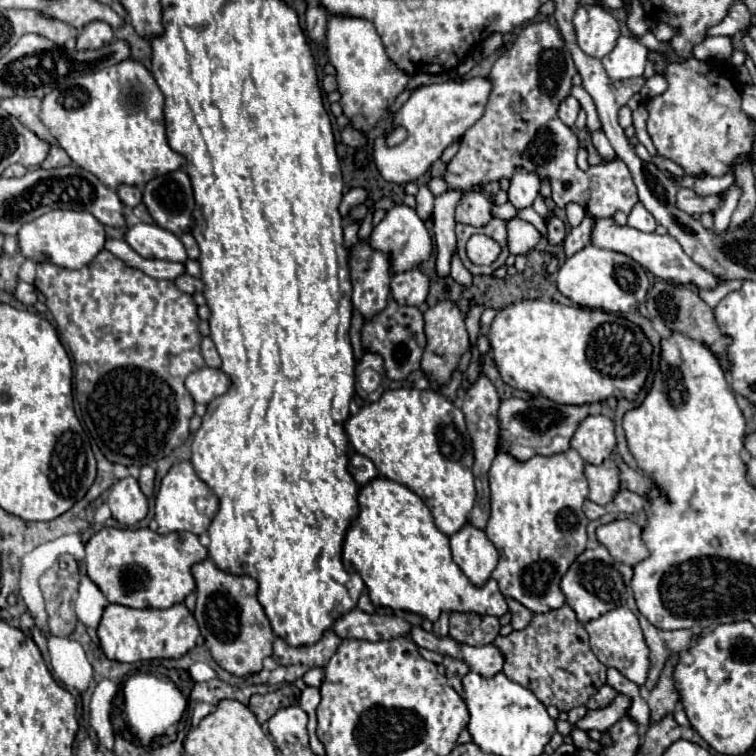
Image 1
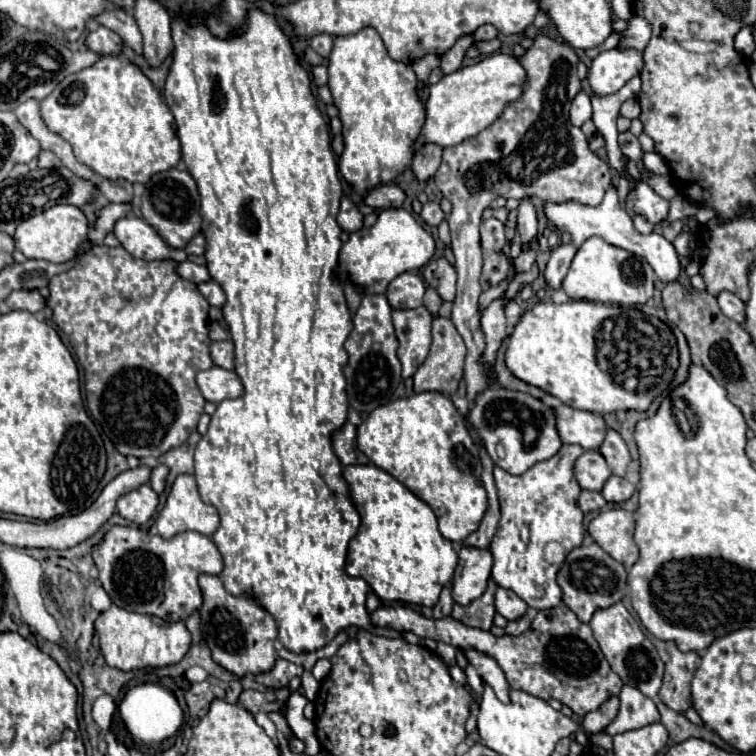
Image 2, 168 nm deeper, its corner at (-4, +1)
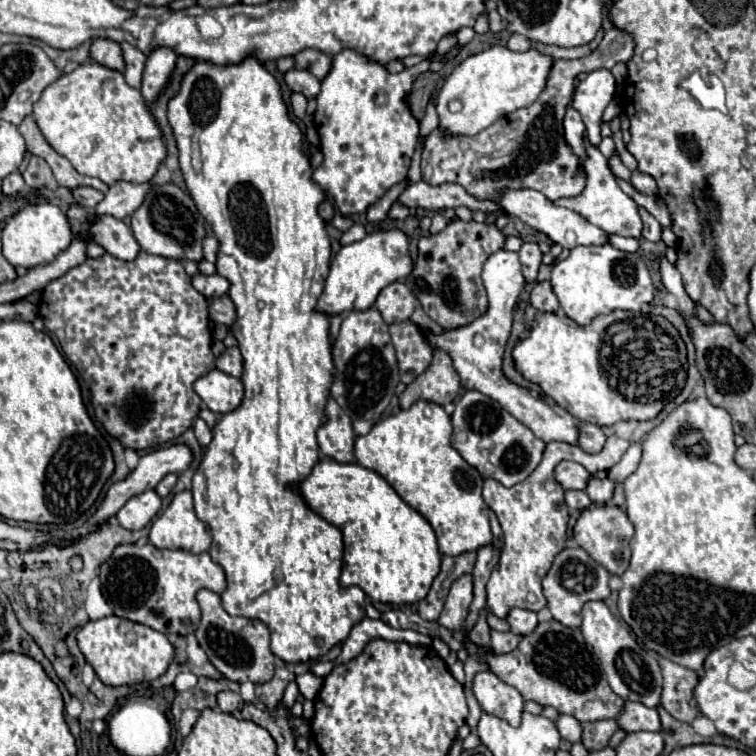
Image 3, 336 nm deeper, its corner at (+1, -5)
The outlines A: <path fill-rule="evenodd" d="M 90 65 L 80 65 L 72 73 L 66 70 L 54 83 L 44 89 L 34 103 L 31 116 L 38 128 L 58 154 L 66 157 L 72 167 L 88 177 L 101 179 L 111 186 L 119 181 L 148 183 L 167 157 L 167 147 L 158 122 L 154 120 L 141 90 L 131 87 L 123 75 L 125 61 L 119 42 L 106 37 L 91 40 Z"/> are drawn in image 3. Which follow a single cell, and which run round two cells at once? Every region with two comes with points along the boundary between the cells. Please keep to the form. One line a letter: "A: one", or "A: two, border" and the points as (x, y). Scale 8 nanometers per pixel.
A: two, border (90, 61), (99, 62), (122, 72)

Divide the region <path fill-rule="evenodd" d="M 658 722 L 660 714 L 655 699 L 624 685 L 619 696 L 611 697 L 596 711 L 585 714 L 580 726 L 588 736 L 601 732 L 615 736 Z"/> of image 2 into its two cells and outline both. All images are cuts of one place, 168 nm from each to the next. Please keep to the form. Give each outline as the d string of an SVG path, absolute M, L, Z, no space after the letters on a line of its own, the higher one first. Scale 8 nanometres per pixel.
M624 685L618 698L620 701L619 712L615 720L605 728L606 734L615 736L625 733L625 731L660 722L655 699L643 695L639 689Z
M618 696L611 697L596 711L590 711L590 713L585 714L580 721L580 726L588 736L604 732L605 728L615 720L619 707Z

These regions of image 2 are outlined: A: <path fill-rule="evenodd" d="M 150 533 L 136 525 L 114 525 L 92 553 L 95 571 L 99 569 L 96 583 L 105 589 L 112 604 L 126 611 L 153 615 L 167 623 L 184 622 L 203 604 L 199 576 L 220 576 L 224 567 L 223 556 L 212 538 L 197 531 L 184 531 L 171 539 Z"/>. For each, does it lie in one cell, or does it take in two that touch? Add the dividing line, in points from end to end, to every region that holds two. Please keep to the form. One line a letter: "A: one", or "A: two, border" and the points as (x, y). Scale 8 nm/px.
A: one

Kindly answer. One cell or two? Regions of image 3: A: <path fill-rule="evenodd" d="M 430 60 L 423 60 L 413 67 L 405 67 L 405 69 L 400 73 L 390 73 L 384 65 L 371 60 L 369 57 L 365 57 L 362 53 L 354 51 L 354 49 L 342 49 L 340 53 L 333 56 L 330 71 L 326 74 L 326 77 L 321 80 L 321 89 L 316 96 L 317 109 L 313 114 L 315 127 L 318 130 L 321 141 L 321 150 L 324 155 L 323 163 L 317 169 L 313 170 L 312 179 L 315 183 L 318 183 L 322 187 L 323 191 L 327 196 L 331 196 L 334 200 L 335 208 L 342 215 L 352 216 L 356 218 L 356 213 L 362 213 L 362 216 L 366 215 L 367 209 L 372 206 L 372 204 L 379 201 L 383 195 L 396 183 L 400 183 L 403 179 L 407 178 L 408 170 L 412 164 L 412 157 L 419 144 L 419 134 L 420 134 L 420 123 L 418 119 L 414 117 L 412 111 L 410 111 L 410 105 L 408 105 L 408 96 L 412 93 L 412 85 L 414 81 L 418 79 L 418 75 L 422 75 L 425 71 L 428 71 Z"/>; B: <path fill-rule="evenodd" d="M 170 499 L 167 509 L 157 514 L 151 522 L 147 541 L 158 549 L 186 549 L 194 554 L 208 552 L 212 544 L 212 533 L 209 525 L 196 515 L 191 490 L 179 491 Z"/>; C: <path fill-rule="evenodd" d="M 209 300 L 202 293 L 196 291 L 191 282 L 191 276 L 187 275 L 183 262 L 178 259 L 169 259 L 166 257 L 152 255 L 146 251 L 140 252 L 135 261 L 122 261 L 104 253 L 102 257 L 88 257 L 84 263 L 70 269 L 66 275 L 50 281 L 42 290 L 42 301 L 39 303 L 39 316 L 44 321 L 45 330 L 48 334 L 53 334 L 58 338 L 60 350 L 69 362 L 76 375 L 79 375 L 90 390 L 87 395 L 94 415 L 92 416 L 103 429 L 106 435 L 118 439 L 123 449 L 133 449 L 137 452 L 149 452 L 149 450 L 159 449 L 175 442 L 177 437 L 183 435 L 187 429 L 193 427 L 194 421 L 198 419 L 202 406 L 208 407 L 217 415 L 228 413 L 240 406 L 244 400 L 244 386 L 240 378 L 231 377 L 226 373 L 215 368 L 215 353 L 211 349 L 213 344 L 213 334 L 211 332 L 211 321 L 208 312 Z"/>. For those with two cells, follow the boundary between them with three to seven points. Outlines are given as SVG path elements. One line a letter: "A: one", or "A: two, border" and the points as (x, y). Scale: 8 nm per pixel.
A: one
B: one
C: two, border (215, 368), (211, 368), (202, 374), (192, 386), (204, 405)

